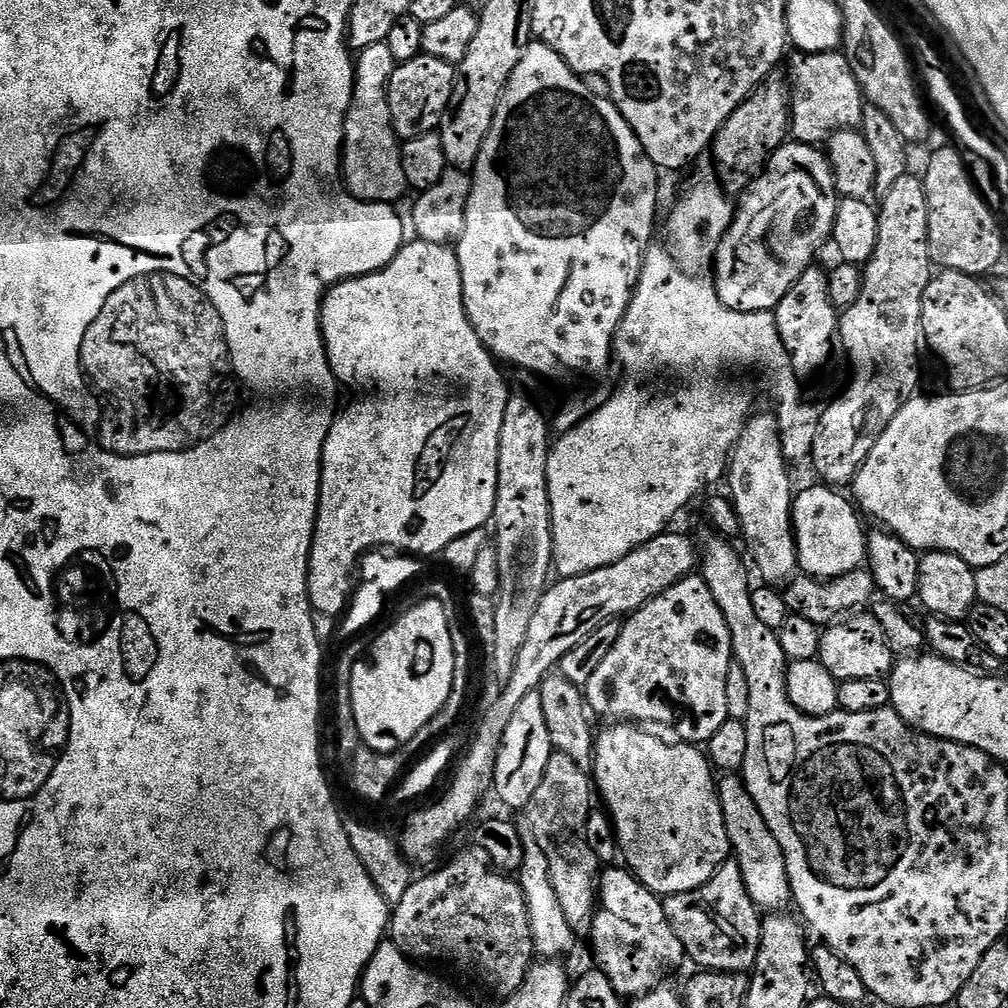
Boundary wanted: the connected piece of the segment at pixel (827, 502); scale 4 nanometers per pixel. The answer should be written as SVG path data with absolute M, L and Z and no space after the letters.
M820 486L824 488L804 488L795 493L794 499L792 501L792 529L796 531L796 554L798 559L798 564L801 569L809 576L817 576L820 580L837 580L842 574L850 574L855 571L856 568L865 567L866 557L868 554L868 538L866 535L866 528L860 525L860 520L862 521L861 513L858 511L857 505L853 503L851 499L848 500L843 496L843 491L837 490L832 486Z

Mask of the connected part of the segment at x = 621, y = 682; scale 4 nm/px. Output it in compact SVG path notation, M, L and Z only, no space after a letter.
M693 574L682 578L674 586L670 586L670 590L662 590L662 594L658 594L653 600L646 602L646 606L642 606L621 623L618 642L614 642L610 654L606 654L606 659L602 661L602 666L598 666L598 670L590 678L590 682L583 685L584 696L588 699L588 706L592 710L593 717L600 719L601 716L602 719L608 720L604 722L624 722L631 718L640 726L665 724L666 727L676 731L675 739L677 741L700 746L710 738L714 738L714 734L718 734L718 730L722 727L722 722L726 722L730 718L726 710L726 680L733 663L730 626L726 626L726 618L722 618L722 610L718 610L718 602L714 598L714 594L710 594L710 586L706 586L703 575Z

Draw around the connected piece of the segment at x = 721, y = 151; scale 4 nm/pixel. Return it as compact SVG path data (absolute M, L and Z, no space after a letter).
M773 74L766 77L753 90L752 95L746 98L746 102L742 102L742 106L738 106L738 110L734 110L730 118L726 118L712 141L710 152L711 155L716 155L716 164L724 175L725 185L743 185L744 176L755 177L769 158L789 139L790 125L794 119L794 100L790 95L789 81L783 75L780 76Z

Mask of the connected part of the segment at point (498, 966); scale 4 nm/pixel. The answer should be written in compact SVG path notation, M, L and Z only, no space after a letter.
M472 852L454 857L449 864L442 865L437 872L421 880L420 877L413 879L406 894L402 894L400 903L391 909L390 940L399 952L409 958L417 961L437 960L440 964L452 963L458 971L485 984L494 995L507 998L522 986L536 956L528 902L520 888L519 879L491 867L487 859Z

